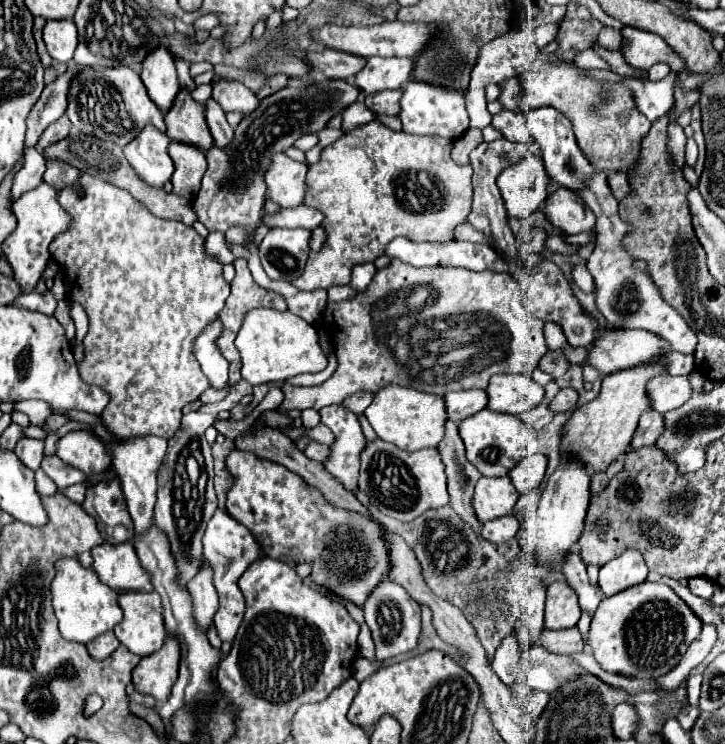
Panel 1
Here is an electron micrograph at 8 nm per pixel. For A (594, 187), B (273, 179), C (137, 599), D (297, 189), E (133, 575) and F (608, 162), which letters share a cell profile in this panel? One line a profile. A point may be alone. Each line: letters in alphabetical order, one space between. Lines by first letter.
A
B D
C
E
F

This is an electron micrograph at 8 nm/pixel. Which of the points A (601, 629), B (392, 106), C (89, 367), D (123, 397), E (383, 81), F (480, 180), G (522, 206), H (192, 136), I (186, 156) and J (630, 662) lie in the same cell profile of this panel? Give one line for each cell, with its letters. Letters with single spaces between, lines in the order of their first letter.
A J
B
C D
E
F
G
H
I

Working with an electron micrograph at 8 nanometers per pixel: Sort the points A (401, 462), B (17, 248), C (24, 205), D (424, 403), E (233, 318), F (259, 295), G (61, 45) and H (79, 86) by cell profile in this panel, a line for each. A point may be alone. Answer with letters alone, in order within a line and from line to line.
A
B C
D
E F
G
H

